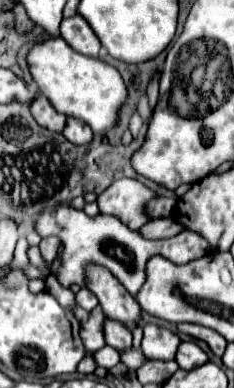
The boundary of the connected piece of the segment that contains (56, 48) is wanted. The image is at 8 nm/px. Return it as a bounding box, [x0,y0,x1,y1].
[27,38,127,136]

